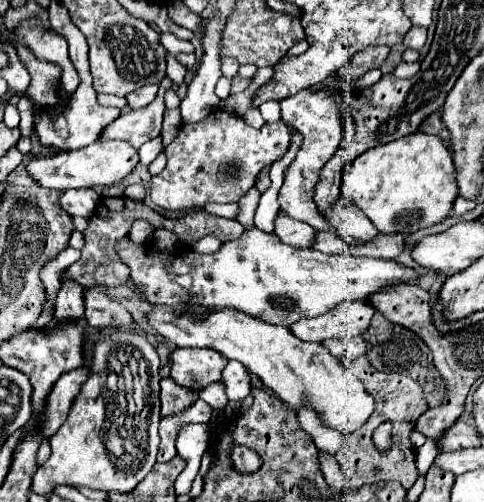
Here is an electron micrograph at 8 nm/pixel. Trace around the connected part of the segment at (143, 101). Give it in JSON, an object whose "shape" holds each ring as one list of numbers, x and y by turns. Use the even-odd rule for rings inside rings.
{"shape":[[145,85,133,93,127,95,127,105,129,109,141,109,141,107,147,107,155,97,157,97,157,85]]}

